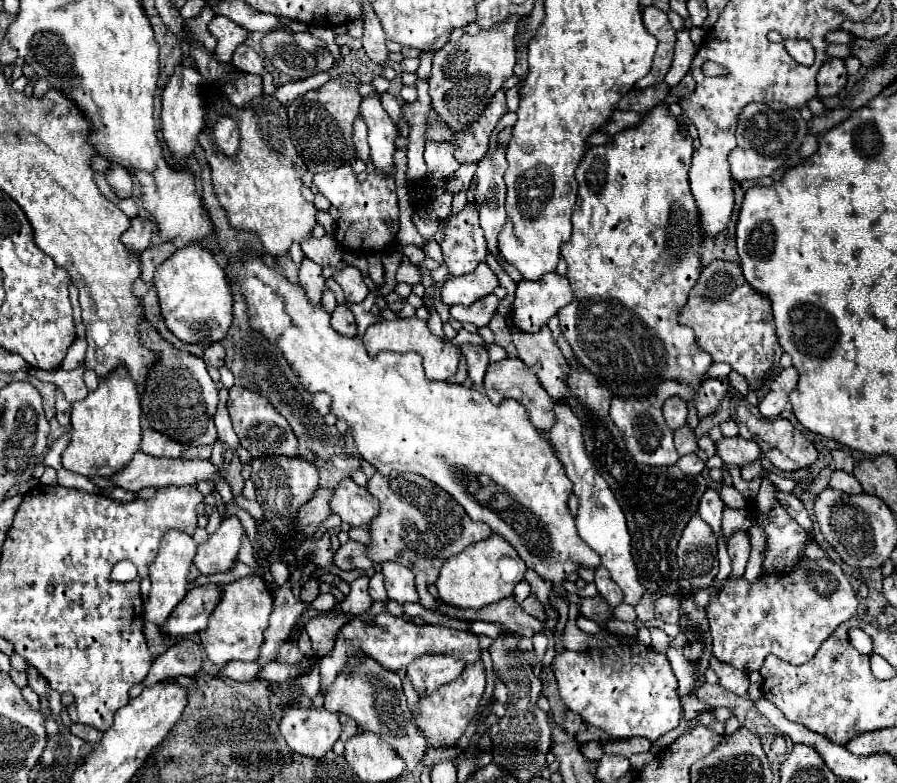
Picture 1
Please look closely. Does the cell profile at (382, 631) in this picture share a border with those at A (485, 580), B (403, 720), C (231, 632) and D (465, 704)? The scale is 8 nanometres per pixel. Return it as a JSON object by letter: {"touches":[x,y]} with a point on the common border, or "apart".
{"A":"apart","B":{"touches":[379,663]},"C":"apart","D":{"touches":[473,663]}}

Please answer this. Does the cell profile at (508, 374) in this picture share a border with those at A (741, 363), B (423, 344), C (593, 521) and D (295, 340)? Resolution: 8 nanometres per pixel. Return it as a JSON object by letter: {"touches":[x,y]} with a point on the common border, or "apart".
{"A":"apart","B":"apart","C":{"touches":[555,416]},"D":{"touches":[514,400]}}

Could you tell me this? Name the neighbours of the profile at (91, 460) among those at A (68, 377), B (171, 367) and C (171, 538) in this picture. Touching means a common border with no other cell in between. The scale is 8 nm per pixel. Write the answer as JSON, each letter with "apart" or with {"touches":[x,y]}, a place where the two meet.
{"A":{"touches":[80,399]},"B":{"touches":[140,408]},"C":"apart"}

